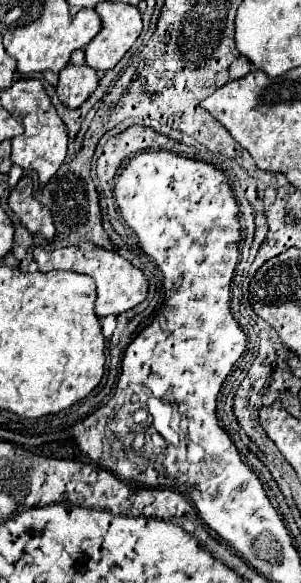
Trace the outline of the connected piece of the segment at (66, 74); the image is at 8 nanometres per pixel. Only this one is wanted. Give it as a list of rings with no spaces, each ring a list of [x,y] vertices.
[[[82,49],[74,51],[70,63],[60,71],[60,83],[56,87],[60,101],[66,107],[76,109],[94,93],[96,87],[98,87],[98,75],[92,67],[86,65],[84,51]]]

